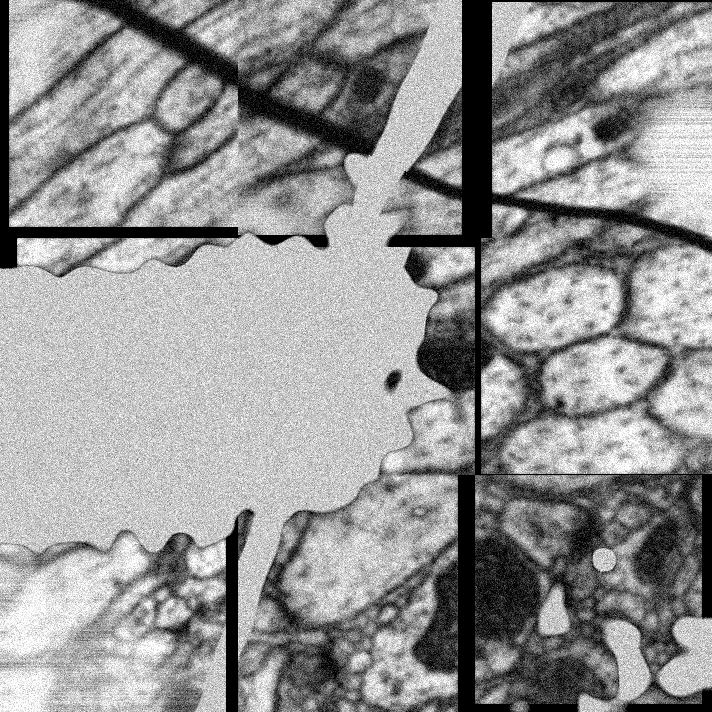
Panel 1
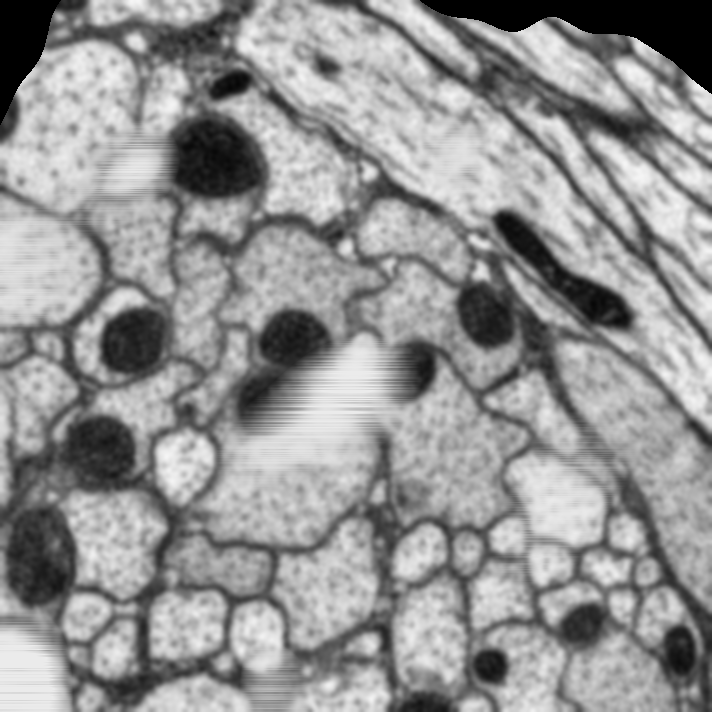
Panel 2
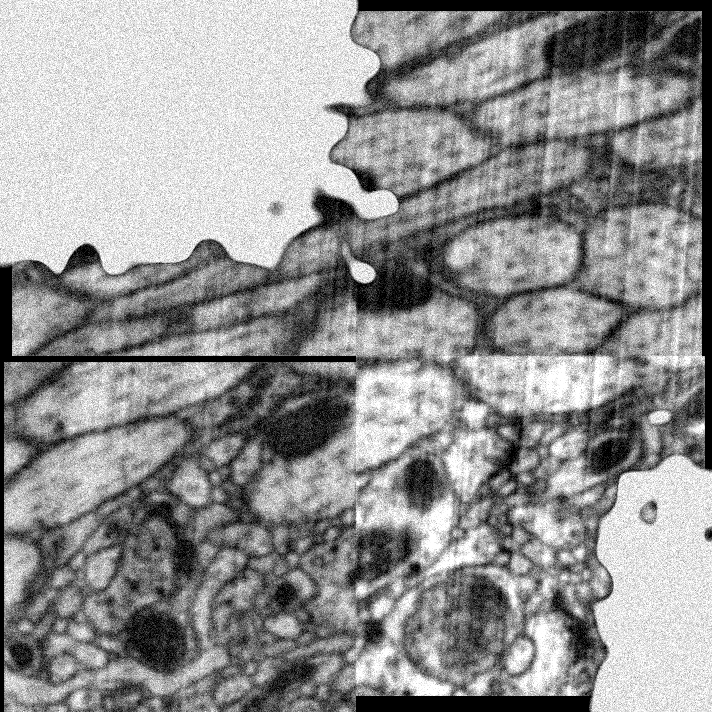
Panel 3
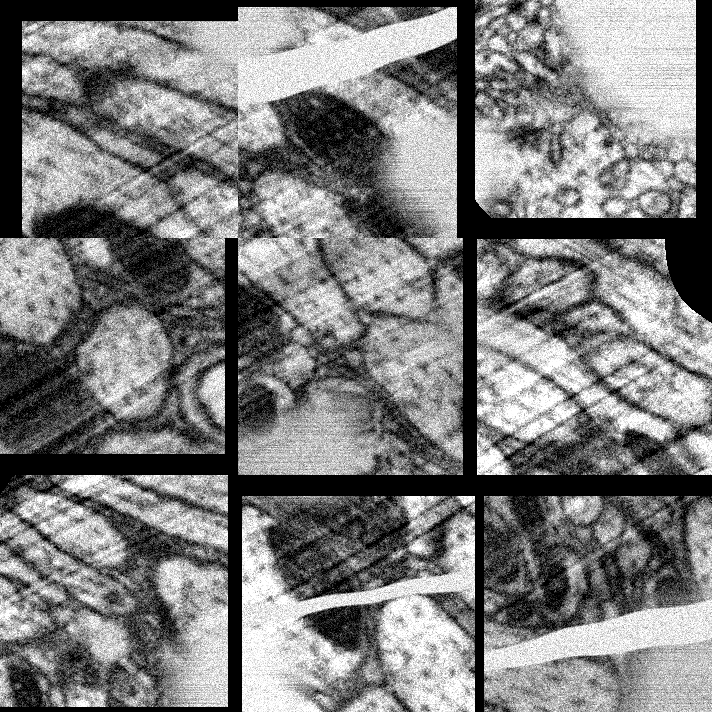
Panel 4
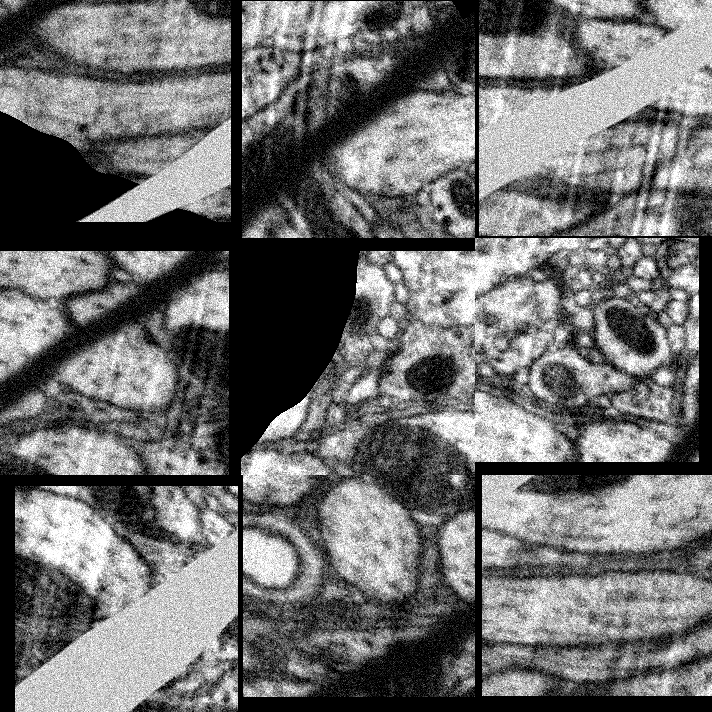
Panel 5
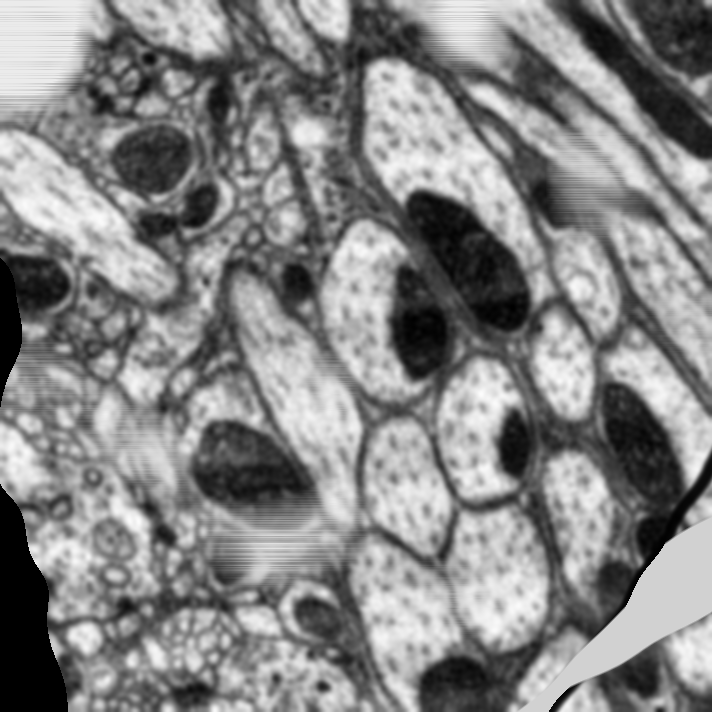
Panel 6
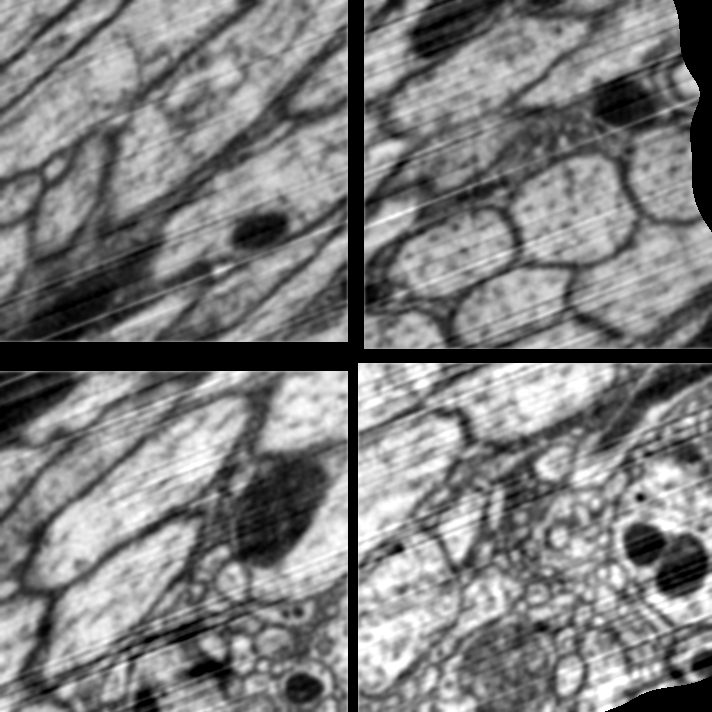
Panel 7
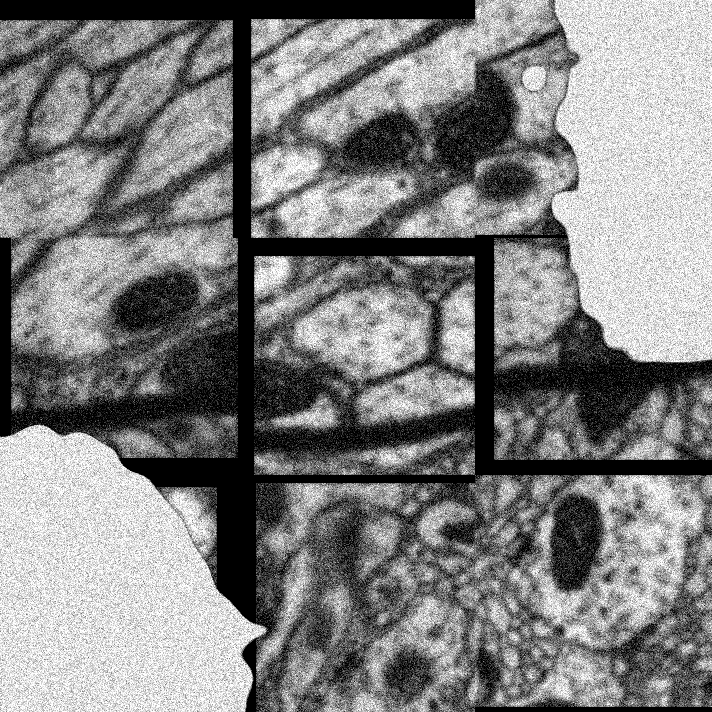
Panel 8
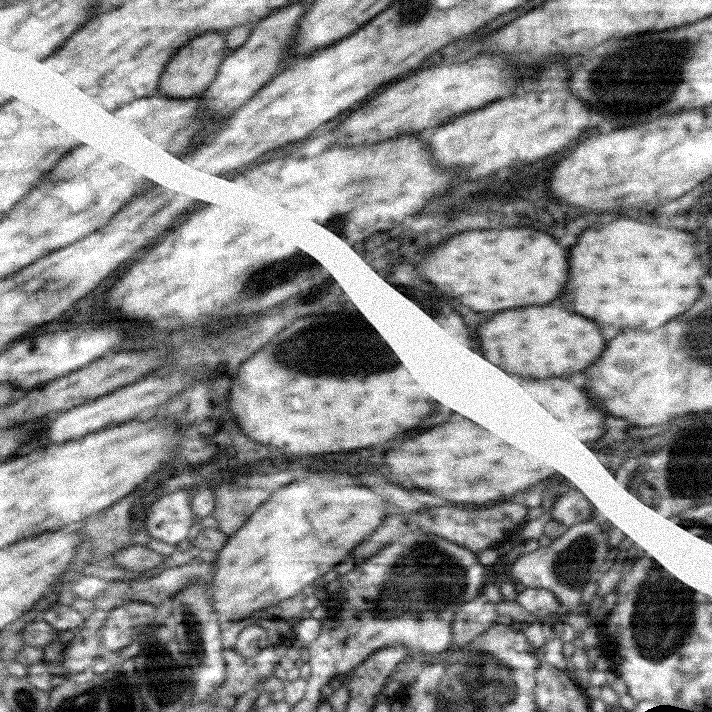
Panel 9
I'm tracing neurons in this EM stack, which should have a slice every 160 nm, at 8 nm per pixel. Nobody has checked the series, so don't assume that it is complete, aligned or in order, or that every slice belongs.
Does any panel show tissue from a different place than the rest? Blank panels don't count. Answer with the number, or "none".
2

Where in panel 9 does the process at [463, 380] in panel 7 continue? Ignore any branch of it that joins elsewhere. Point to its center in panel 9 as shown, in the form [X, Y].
[476, 462]

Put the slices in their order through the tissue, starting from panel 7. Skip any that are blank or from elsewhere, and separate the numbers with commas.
7, 3, 1, 9, 8, 5, 4, 6

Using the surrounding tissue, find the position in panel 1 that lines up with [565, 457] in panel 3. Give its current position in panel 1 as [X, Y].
[637, 526]

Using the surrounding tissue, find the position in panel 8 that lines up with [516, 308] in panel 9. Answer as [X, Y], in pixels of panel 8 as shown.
[409, 367]

